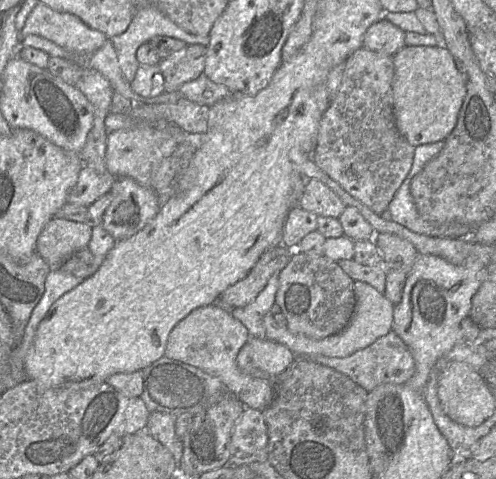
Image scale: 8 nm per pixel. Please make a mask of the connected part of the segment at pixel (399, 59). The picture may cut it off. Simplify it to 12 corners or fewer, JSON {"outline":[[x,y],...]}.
{"outline":[[445,47],[392,55],[393,115],[414,146],[445,140],[466,95]]}

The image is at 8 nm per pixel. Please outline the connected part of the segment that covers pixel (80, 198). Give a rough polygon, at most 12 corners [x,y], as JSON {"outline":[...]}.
{"outline":[[83,166],[67,203],[89,206],[108,193],[115,178]]}

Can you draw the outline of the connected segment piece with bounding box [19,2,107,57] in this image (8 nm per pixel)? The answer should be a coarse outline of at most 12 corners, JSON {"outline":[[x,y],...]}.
{"outline":[[40,2],[19,35],[48,39],[81,57],[107,40],[78,17]]}

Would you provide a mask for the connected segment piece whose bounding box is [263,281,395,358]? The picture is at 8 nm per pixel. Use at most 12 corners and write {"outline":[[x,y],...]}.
{"outline":[[354,281],[356,304],[339,333],[313,339],[268,313],[266,338],[297,357],[348,357],[393,330],[394,306]]}

